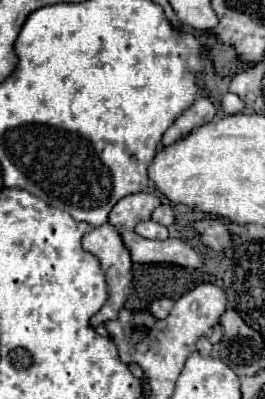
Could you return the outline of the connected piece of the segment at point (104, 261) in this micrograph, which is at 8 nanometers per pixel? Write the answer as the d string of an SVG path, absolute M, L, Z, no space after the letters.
M105 223L101 227L95 227L91 233L87 233L83 237L83 249L87 253L91 253L99 261L99 265L103 269L103 275L105 275L105 281L107 281L107 289L109 289L109 297L107 297L105 305L91 317L91 327L97 327L97 325L101 325L101 323L105 323L109 319L115 319L117 313L119 313L119 309L125 305L127 289L131 287L131 279L133 279L133 273L131 273L131 255L125 249L125 245L123 245L117 229L113 225L109 225L109 223Z

